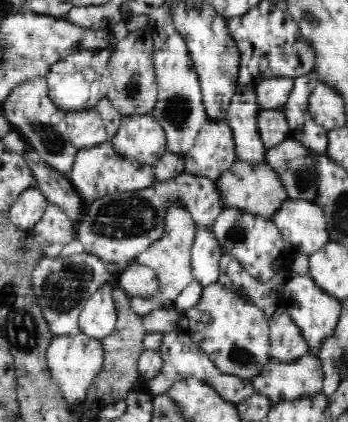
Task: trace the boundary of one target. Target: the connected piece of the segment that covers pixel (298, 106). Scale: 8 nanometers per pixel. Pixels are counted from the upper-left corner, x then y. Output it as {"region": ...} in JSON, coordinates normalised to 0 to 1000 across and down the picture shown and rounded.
{"region":[[[902,166],[839,190],[842,209],[822,249],[810,256],[828,291],[825,327],[862,339],[885,355],[934,360],[940,308],[908,294],[888,268],[891,220],[914,204]]]}

